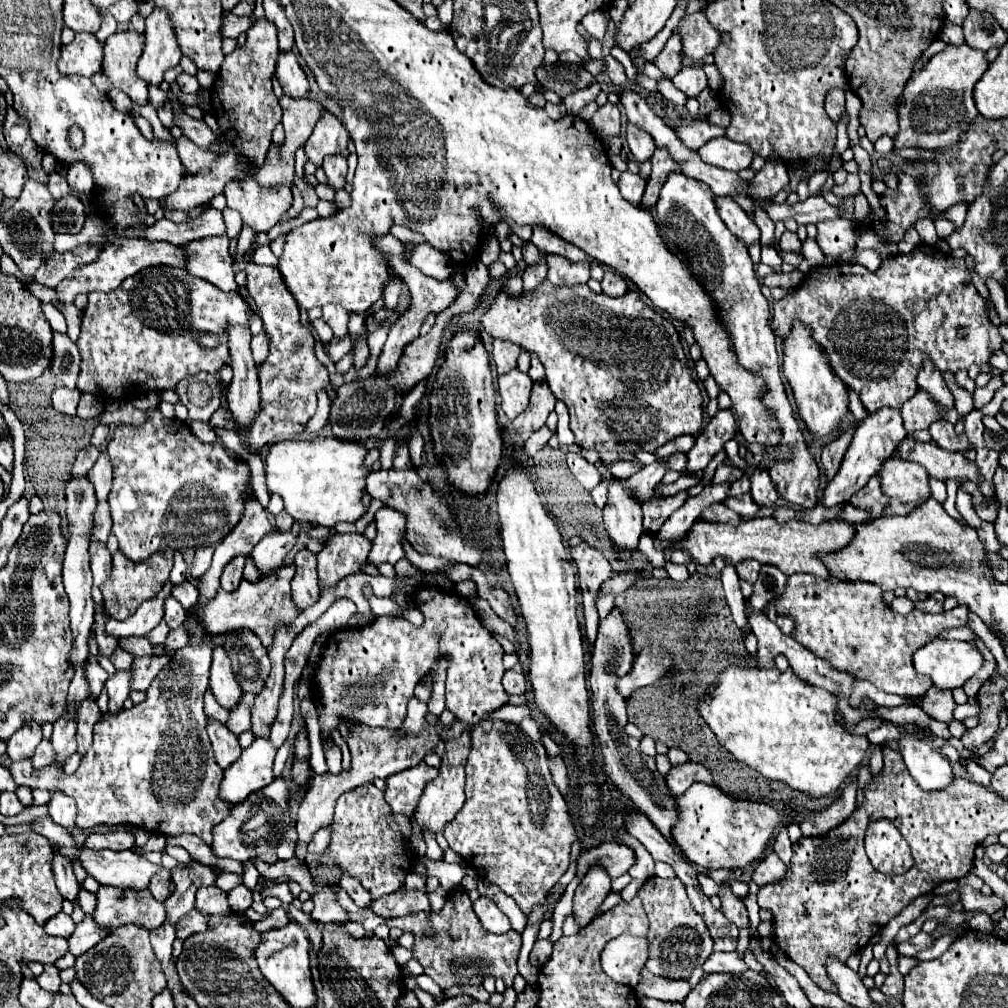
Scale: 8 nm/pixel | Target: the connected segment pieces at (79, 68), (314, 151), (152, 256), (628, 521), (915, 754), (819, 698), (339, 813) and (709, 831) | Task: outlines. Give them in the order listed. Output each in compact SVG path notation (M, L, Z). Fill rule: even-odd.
M75 33L75 39L69 45L61 47L59 71L67 75L83 75L91 77L101 71L103 45L91 33Z
M323 109L313 129L313 135L305 143L305 153L309 161L321 167L323 157L347 151L347 143L349 143L349 133L345 125L329 109Z
M113 237L113 243L101 249L99 257L91 265L83 265L83 269L75 269L67 279L63 279L55 287L57 301L61 305L69 305L75 301L79 293L91 293L91 291L111 291L121 285L123 279L135 275L137 271L153 265L171 265L185 269L187 267L187 253L181 245L173 245L169 241L145 241L141 237Z
M619 483L609 487L607 505L603 509L603 523L615 551L629 553L637 549L639 537L643 535L641 503L629 489Z
M905 725L905 729L909 731L909 735L899 739L899 747L911 777L925 791L947 789L955 779L949 759L939 751L931 749L931 745L925 739L913 737L913 725Z
M729 667L719 675L715 689L705 695L701 701L701 715L705 723L713 729L719 743L731 751L739 761L747 763L763 777L781 781L791 789L797 789L811 797L829 797L839 791L839 787L851 777L853 769L857 769L863 759L869 755L869 739L867 735L853 735L841 723L835 721L837 697L819 689L805 679L797 677L793 669L779 673L777 669L743 669Z
M367 783L343 793L335 803L331 829L329 847L321 855L305 857L307 867L317 881L331 881L331 885L337 883L337 867L341 867L363 881L373 899L393 893L403 885L405 873L413 867L413 855L409 847L411 821L403 815L391 813L381 789L377 789L373 783Z
M693 783L679 801L679 825L673 837L681 853L695 865L705 869L737 869L759 861L765 847L779 827L779 811L767 803L741 801L725 795L713 785Z

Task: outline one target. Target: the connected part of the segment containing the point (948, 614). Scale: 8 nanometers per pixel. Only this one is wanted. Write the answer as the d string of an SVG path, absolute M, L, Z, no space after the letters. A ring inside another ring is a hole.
M823 583L787 585L771 605L777 609L777 615L793 619L795 631L791 637L795 641L831 661L831 665L847 669L855 677L871 681L877 689L901 697L925 695L933 685L929 677L915 671L913 653L945 629L969 625L969 609L963 605L937 615L919 609L913 609L909 615L899 615L883 601L879 585L871 583L855 583L855 593L839 593L837 587Z

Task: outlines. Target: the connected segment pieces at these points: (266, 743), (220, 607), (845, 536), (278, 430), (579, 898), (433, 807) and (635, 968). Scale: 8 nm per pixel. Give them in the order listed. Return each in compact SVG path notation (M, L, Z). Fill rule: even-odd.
M255 737L253 743L241 751L239 759L225 769L221 797L231 805L245 801L249 793L263 789L273 781L273 759L277 747L267 737Z
M285 565L281 569L275 569L275 573L267 573L267 577L261 575L257 583L249 583L243 579L239 589L235 589L233 593L219 589L219 593L213 599L197 605L195 619L207 629L209 637L247 627L261 639L263 647L269 649L273 645L277 625L281 623L289 625L293 623L293 619L301 615L301 609L293 603L293 597L291 597L293 575L295 575L295 565Z
M753 517L735 525L715 525L715 523L695 523L685 537L685 551L691 553L695 563L707 565L713 557L723 555L729 563L739 563L741 559L755 559L761 565L777 565L785 575L809 573L821 579L833 579L831 571L819 559L821 553L835 553L845 549L855 537L855 527L847 521L823 521L821 525L811 523L789 523L777 525L771 517Z
M247 261L247 289L255 297L257 309L263 319L265 333L269 337L269 357L259 367L261 381L261 413L257 415L251 433L247 435L247 445L253 453L275 441L287 439L289 433L303 433L307 421L317 409L317 391L329 385L327 367L315 357L313 335L299 325L299 305L287 291L279 269L257 265Z
M599 863L591 865L573 897L573 915L581 927L585 927L595 917L597 907L603 903L609 891L611 877L607 875L607 869L603 869Z
M463 733L463 737L459 737L459 741L449 741L445 745L447 745L447 753L443 755L439 777L435 781L431 781L431 785L427 785L419 805L415 809L415 821L421 827L421 831L441 833L445 829L445 825L449 821L453 821L453 817L459 813L459 809L463 807L463 801L465 801L465 793L463 793L465 761L467 761L467 753L471 749L471 737L469 737L469 733Z
M617 937L601 951L601 969L617 983L635 987L639 971L647 961L647 939L645 937Z

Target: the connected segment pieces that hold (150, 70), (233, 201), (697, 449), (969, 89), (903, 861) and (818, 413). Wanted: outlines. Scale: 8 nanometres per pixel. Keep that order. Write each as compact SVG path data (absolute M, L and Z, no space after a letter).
M153 9L145 19L145 47L137 61L137 75L147 85L159 85L167 69L181 59L181 49L171 33L171 21L163 9Z
M231 181L225 185L227 207L237 209L247 227L267 233L291 207L293 195L287 185L263 187L257 181Z
M721 409L717 415L707 423L703 433L697 435L695 447L687 453L687 469L683 471L685 475L693 471L703 471L713 455L723 449L723 445L733 439L737 433L735 429L735 415L731 409Z
M967 43L963 45L945 45L945 49L929 59L929 63L913 75L903 89L903 103L899 107L899 133L895 135L895 147L923 147L939 149L953 147L961 133L979 117L975 107L973 89L979 77L989 67L981 49L973 49Z
M879 819L867 829L865 849L873 867L887 875L903 875L914 863L907 841L887 819Z
M795 325L791 335L783 341L783 375L787 377L797 411L801 421L805 423L807 431L815 437L827 437L839 431L839 419L843 419L849 413L849 389L847 385L833 373L825 353L815 345L811 339L811 333L803 325Z

